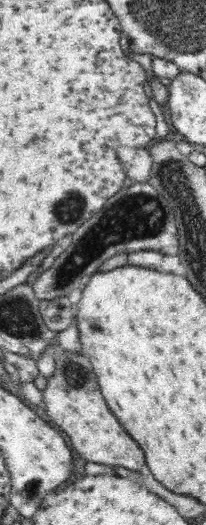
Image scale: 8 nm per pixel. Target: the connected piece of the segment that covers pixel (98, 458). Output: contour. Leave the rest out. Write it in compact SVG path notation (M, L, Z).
M60 349L54 357L54 373L47 378L41 391L48 417L70 437L72 447L85 461L105 466L119 465L134 471L144 467L142 449L128 433L124 433L118 418L105 402L90 360L81 351L74 353Z

